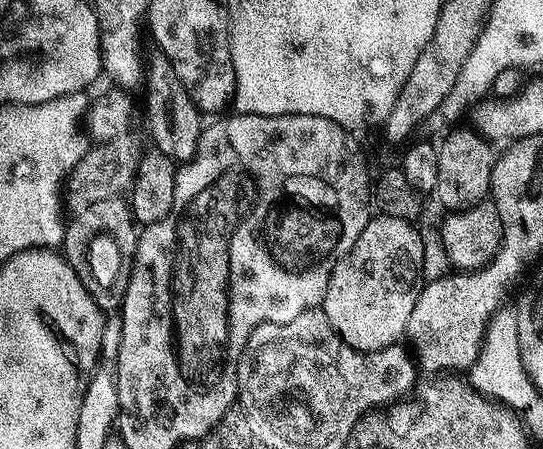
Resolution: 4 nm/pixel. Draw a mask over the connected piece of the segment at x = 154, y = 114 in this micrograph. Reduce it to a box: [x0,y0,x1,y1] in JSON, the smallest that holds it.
[142,48,202,164]

